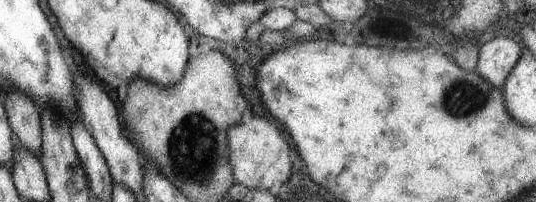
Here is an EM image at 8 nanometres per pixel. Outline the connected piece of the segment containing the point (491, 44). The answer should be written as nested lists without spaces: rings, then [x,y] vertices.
[[[500,35],[495,39],[490,39],[490,41],[484,43],[482,46],[478,45],[475,72],[482,77],[483,80],[486,80],[488,84],[493,85],[495,88],[500,88],[520,56],[518,43],[515,43],[505,35]]]

